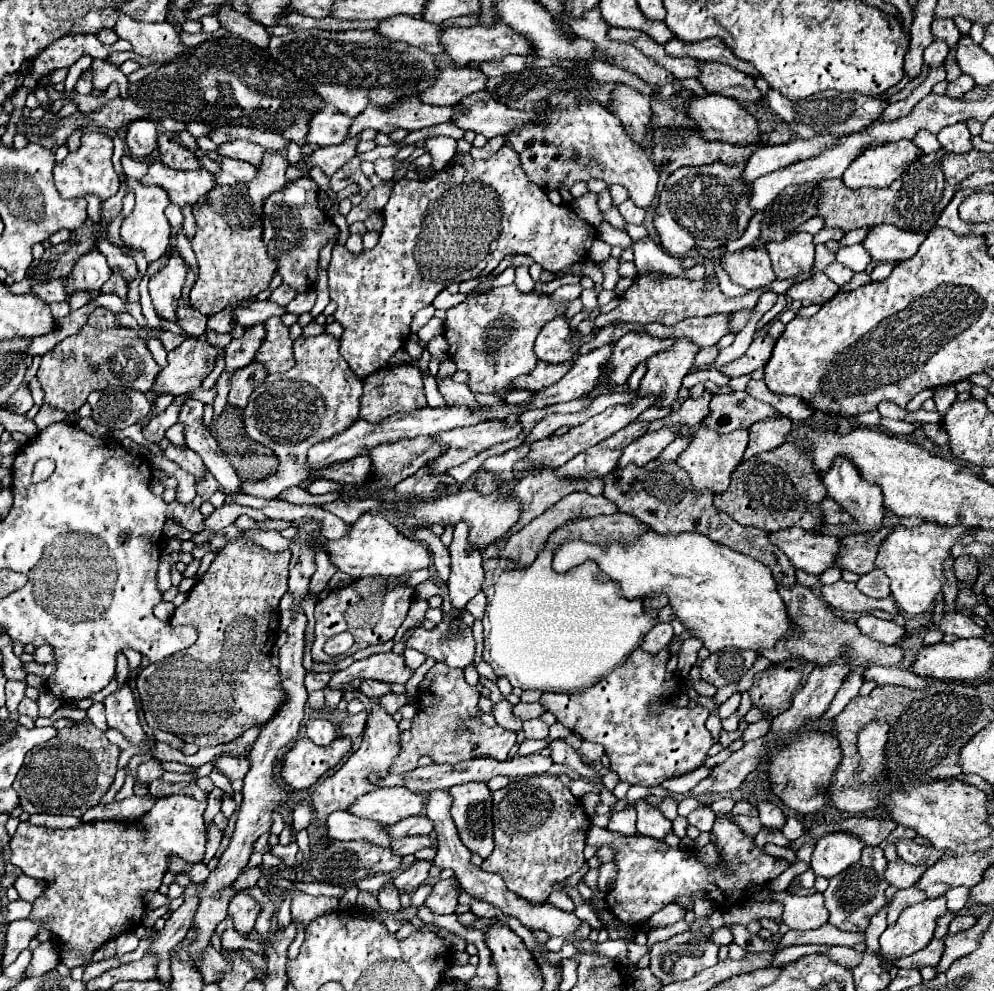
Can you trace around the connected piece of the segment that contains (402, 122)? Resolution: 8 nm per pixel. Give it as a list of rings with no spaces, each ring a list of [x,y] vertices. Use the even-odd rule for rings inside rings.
[[[404,97],[398,99],[392,107],[388,109],[378,109],[378,107],[366,107],[364,113],[354,117],[354,123],[350,127],[348,137],[356,137],[364,129],[374,129],[380,133],[390,133],[398,127],[414,131],[414,129],[424,129],[432,127],[438,123],[448,123],[452,121],[452,115],[458,111],[458,105],[450,107],[436,107],[420,101],[418,97]]]

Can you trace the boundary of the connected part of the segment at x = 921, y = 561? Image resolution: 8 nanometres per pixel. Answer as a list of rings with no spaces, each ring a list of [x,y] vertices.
[[[924,521],[912,529],[902,527],[902,525],[892,527],[892,531],[888,533],[888,537],[878,549],[876,569],[882,569],[888,575],[892,597],[898,609],[902,609],[910,617],[928,611],[930,603],[934,601],[936,593],[942,589],[946,581],[944,571],[942,571],[942,561],[950,557],[950,547],[956,543],[956,539],[966,533],[968,529],[962,525],[944,527],[932,521]]]

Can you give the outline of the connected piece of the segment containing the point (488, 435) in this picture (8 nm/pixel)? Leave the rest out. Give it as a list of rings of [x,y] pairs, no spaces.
[[[488,421],[466,429],[452,429],[436,435],[438,443],[448,443],[448,451],[428,463],[436,473],[446,473],[448,469],[472,459],[480,451],[490,449],[496,443],[510,441],[522,433],[520,421],[516,425],[506,425],[504,421]]]

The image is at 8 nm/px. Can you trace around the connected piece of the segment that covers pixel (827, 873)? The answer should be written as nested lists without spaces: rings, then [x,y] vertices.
[[[834,831],[818,839],[812,853],[812,871],[820,877],[834,877],[860,859],[864,841],[846,831]]]

